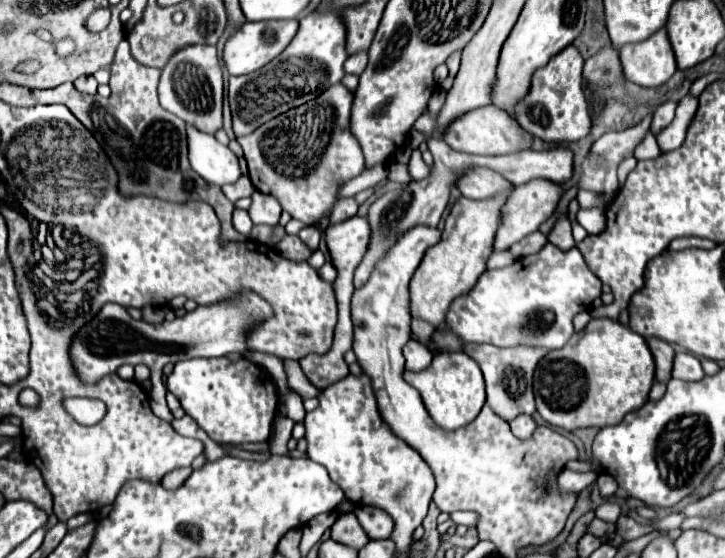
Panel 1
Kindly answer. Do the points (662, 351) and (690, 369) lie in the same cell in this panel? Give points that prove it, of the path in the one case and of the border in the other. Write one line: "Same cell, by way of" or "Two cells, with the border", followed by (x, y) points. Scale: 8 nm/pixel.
Two cells, with the border (671, 378), (674, 356), (677, 350)

